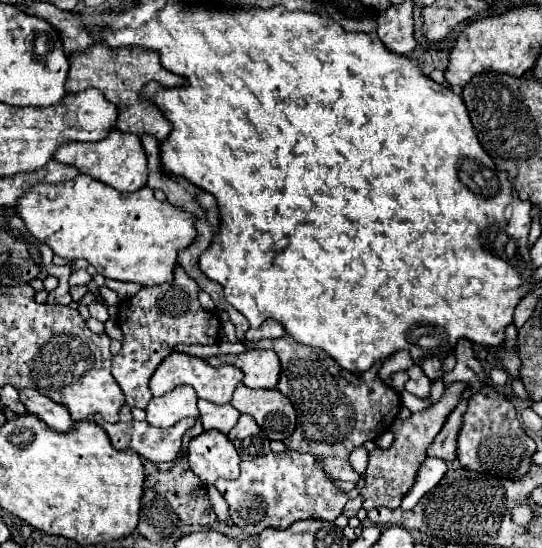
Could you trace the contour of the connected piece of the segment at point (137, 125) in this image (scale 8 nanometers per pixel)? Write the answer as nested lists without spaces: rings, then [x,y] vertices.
[[[94,43],[86,51],[72,53],[70,55],[70,71],[68,71],[68,81],[66,81],[66,93],[78,93],[88,87],[100,89],[104,97],[118,107],[118,119],[116,119],[116,129],[124,133],[134,133],[134,135],[154,135],[158,141],[166,139],[170,133],[170,123],[166,117],[160,113],[160,109],[146,101],[140,91],[148,81],[160,81],[166,87],[176,87],[184,85],[186,81],[170,71],[166,71],[160,65],[158,53],[148,51],[142,47],[116,47],[110,49],[104,43]]]

